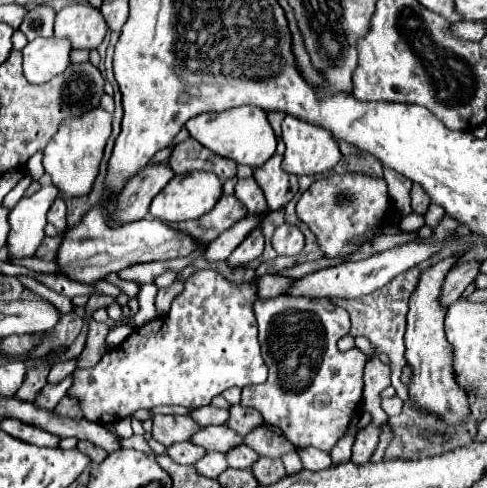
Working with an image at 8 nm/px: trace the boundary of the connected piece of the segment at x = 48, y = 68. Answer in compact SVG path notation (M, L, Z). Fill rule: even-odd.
M38 37L24 47L24 77L30 83L46 83L70 65L72 45L68 39Z

